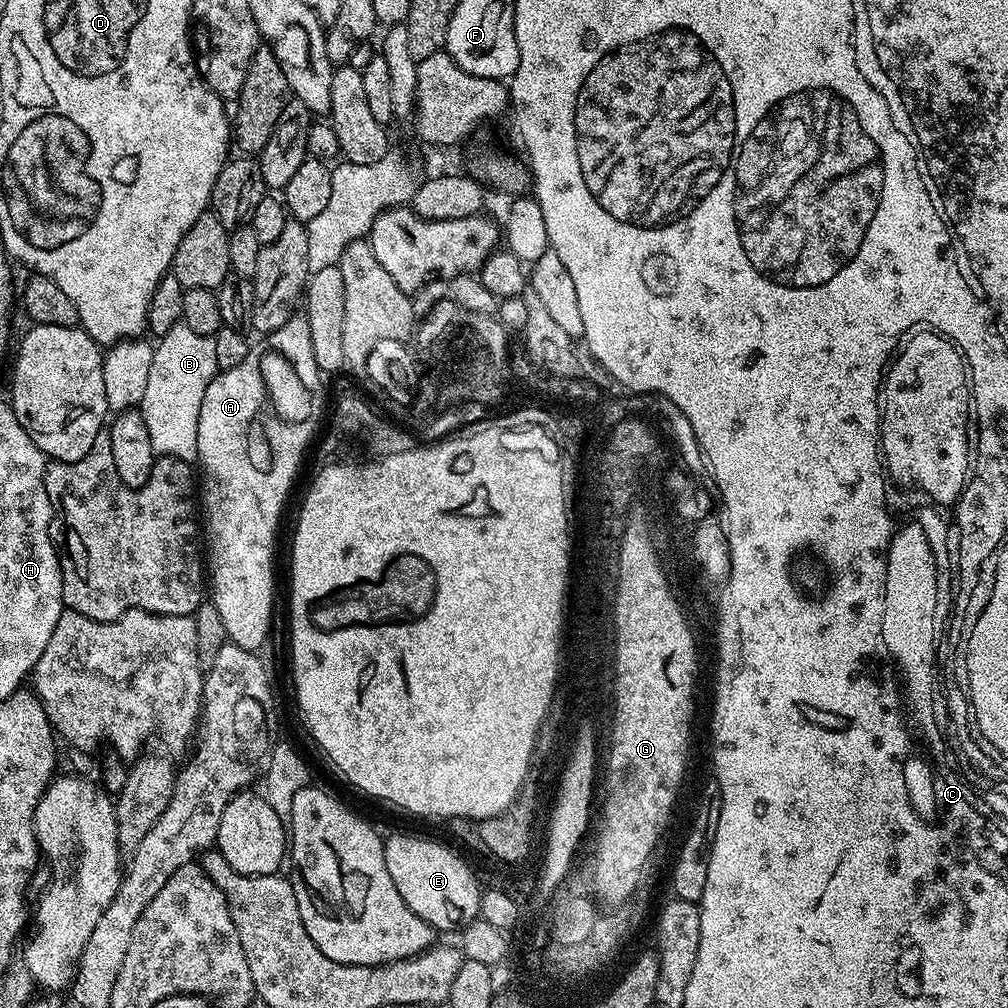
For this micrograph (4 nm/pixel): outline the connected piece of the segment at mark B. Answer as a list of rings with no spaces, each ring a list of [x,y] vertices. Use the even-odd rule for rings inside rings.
[[[182,322],[159,337],[150,362],[150,378],[146,378],[146,394],[142,394],[142,402],[138,406],[138,411],[144,415],[146,430],[150,430],[150,446],[156,451],[157,457],[173,456],[189,462],[197,459],[198,414],[202,410],[206,386],[210,386],[217,371],[213,337],[194,334],[194,330],[190,330]]]

